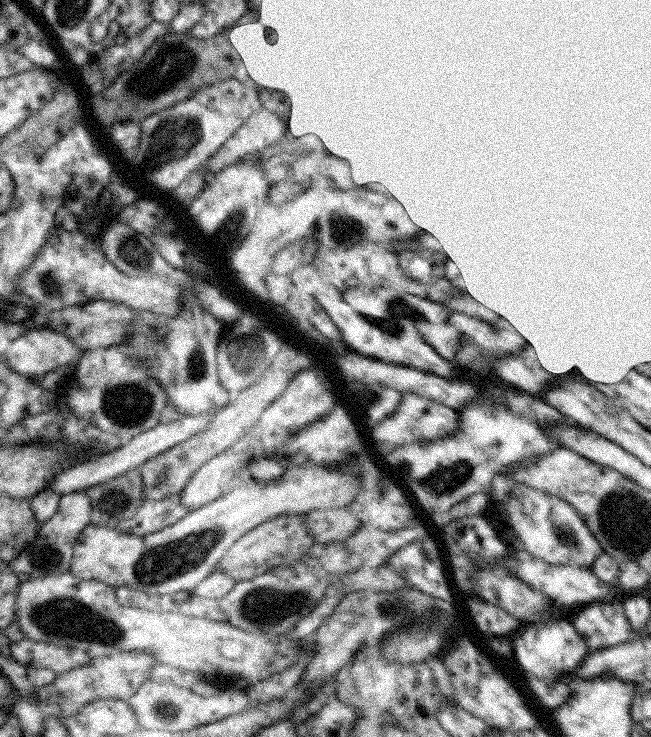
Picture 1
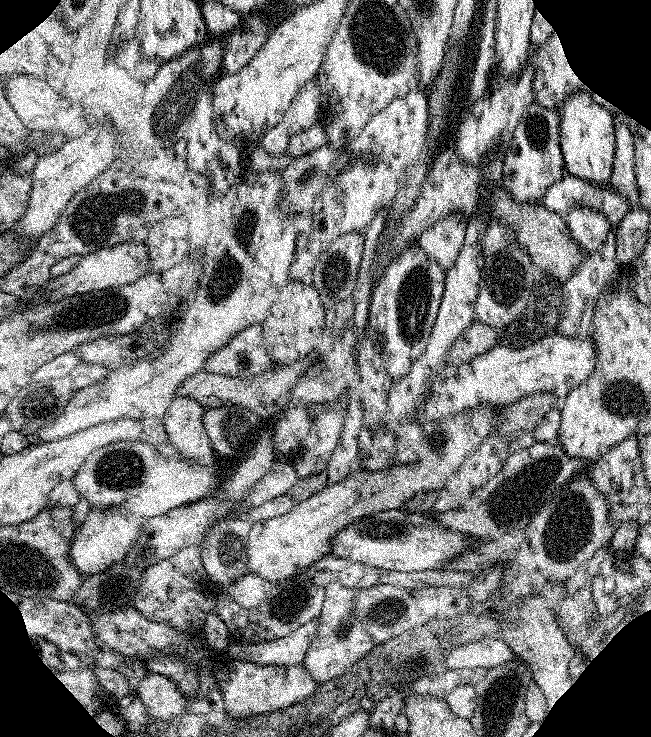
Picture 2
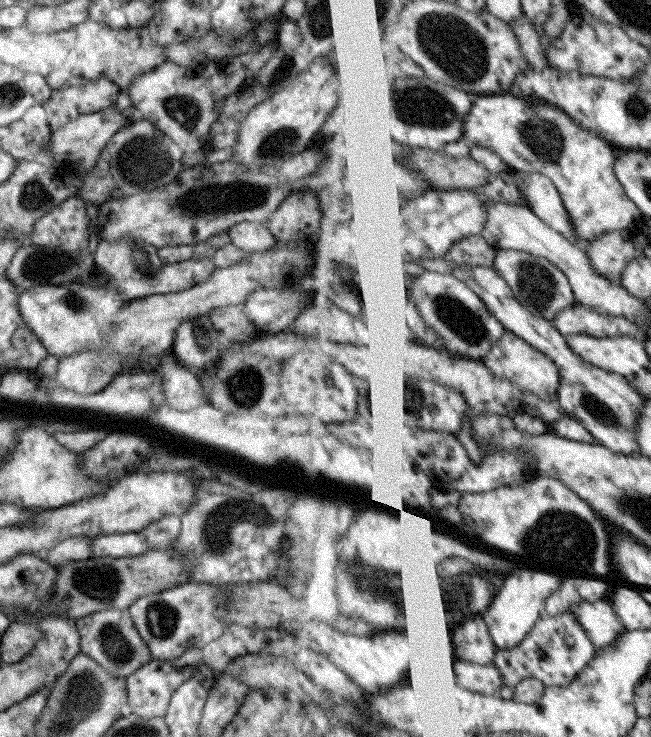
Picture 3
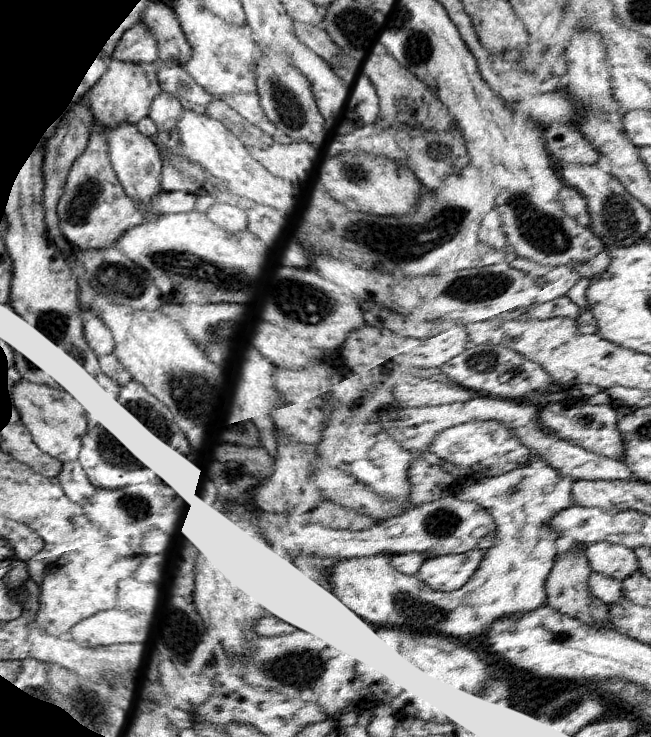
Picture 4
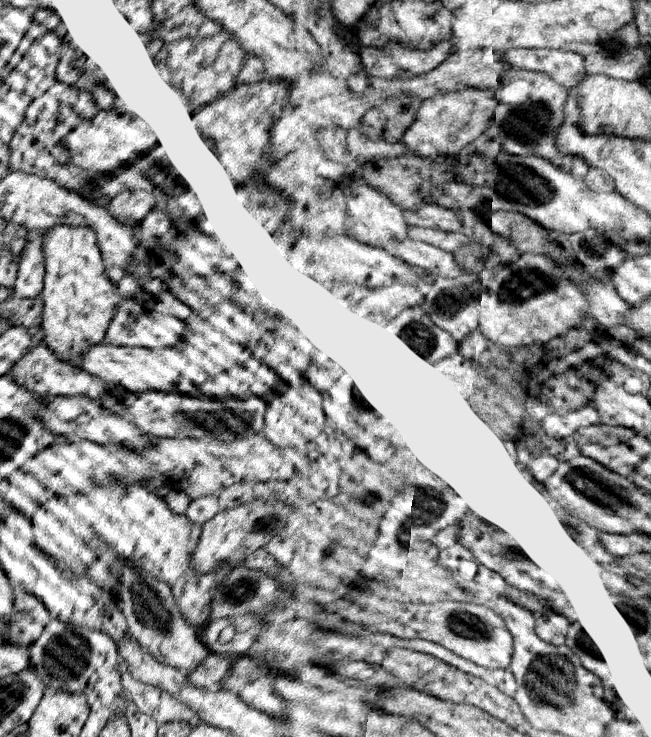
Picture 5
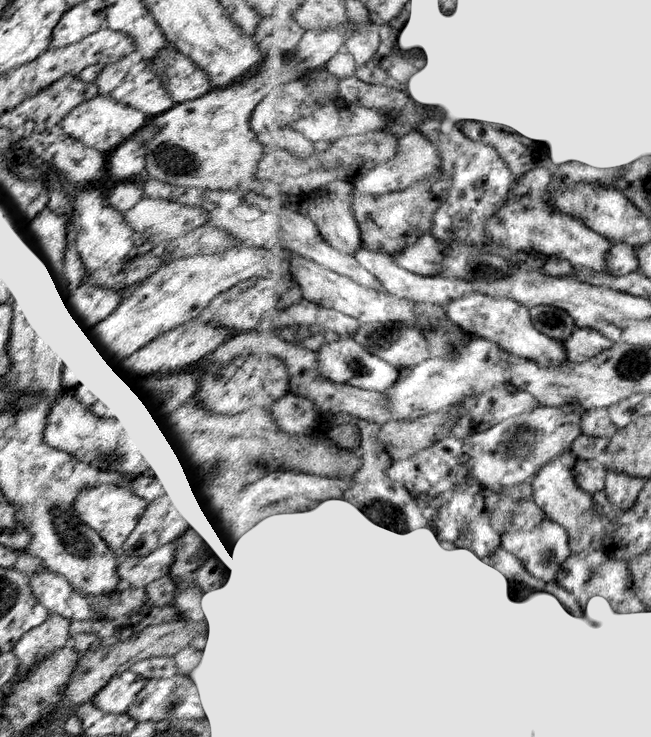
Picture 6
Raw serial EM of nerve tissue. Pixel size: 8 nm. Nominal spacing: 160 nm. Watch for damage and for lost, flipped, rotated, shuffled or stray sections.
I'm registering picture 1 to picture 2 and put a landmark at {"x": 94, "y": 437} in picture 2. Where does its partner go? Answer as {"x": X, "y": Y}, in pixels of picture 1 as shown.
{"x": 134, "y": 442}

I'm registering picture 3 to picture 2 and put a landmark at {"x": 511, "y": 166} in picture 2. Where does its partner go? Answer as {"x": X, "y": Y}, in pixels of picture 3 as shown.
{"x": 599, "y": 367}

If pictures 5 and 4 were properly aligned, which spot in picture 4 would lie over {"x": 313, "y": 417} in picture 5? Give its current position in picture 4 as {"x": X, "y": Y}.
{"x": 369, "y": 343}

